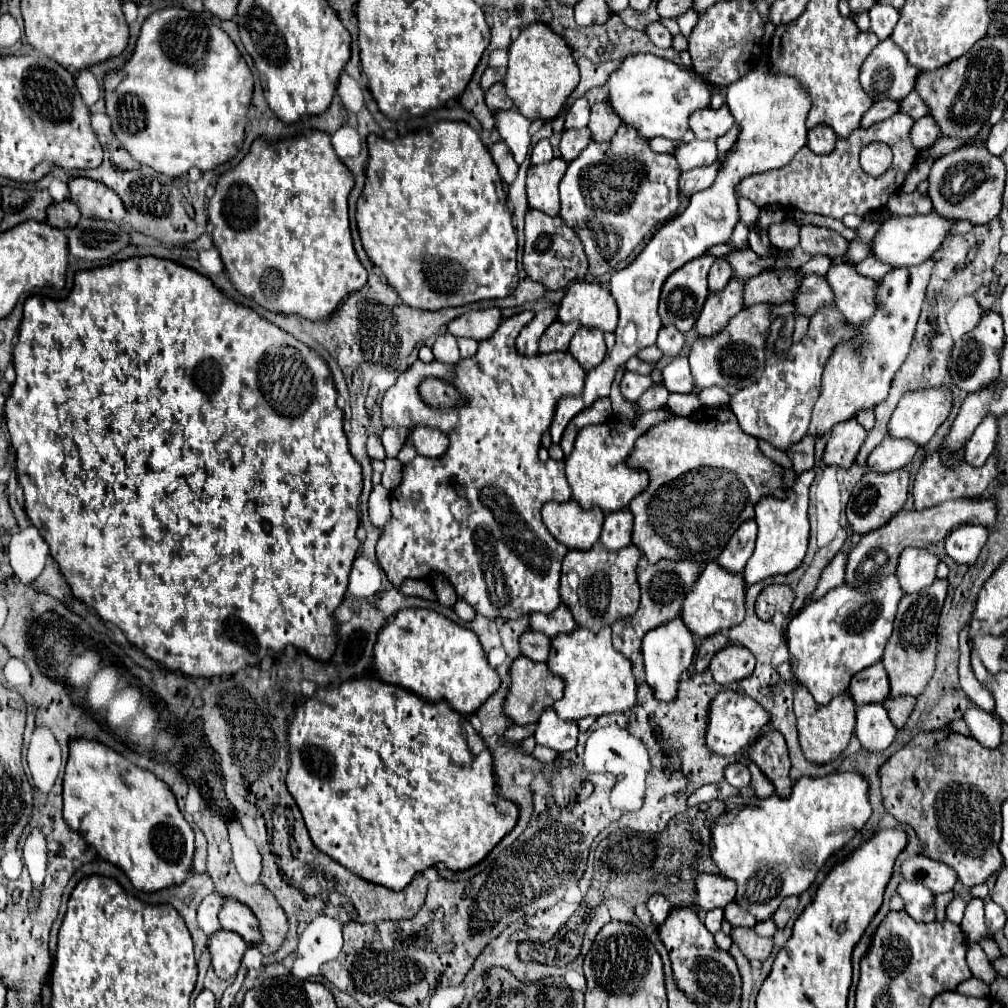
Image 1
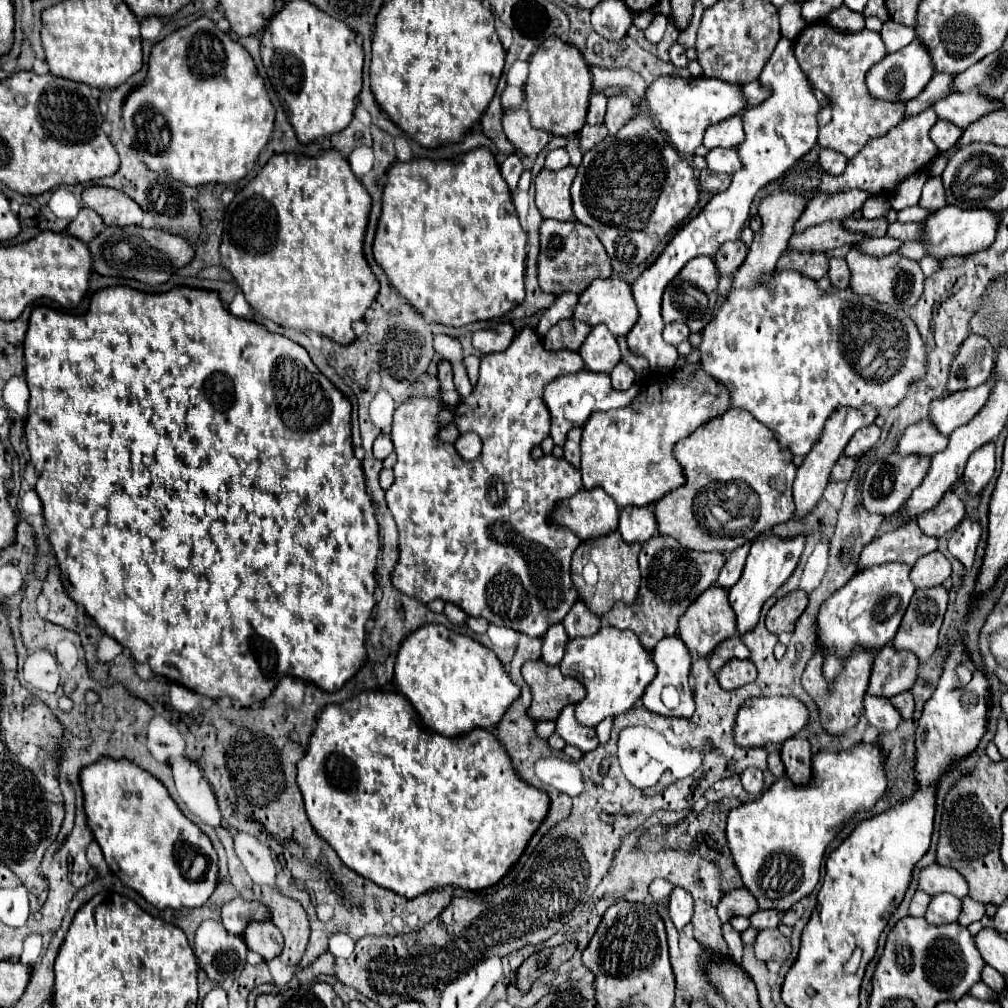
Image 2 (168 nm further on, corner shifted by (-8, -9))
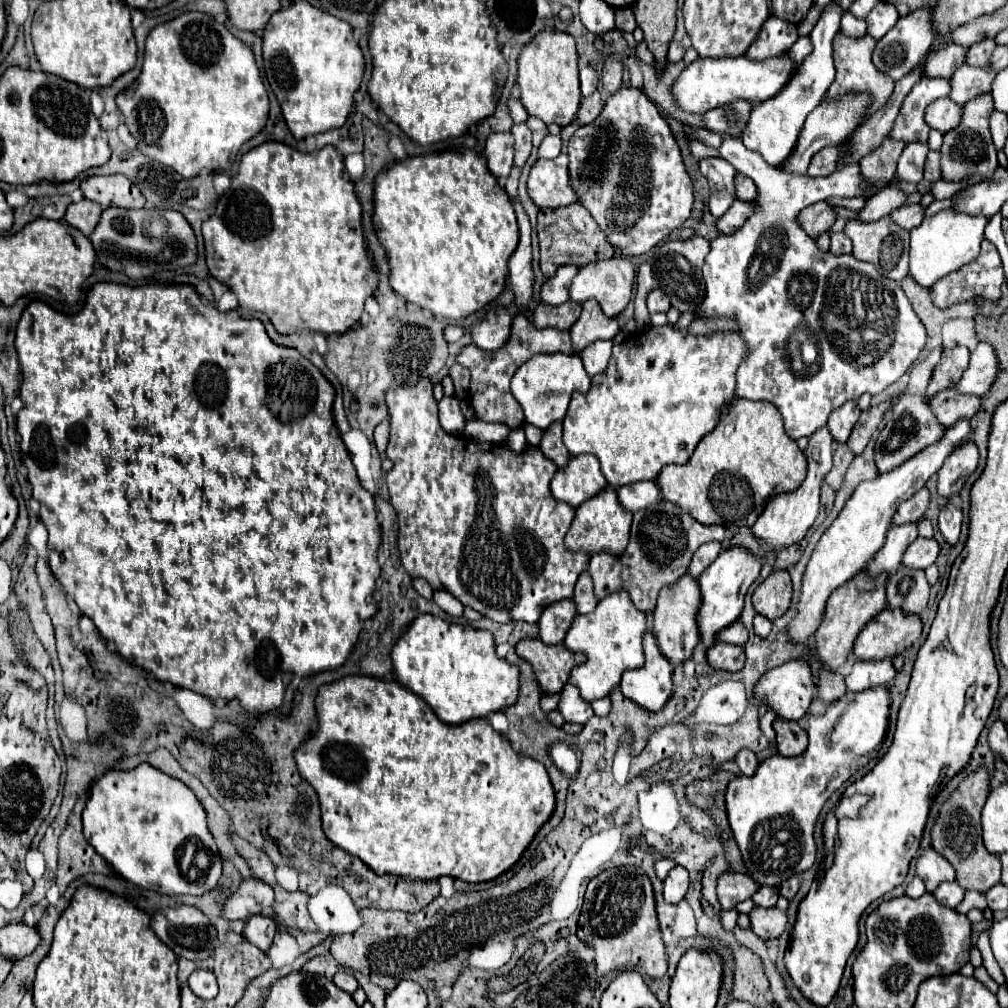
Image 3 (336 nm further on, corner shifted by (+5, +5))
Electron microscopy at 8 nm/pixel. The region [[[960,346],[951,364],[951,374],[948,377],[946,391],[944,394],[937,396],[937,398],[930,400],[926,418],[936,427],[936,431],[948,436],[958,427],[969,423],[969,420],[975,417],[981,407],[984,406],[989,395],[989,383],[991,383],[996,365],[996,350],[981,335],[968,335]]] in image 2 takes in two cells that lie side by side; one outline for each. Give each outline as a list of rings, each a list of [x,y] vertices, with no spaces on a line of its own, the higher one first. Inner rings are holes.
[[[970,334],[960,346],[951,364],[946,394],[991,383],[996,365],[996,350],[991,343],[981,335]]]
[[[988,383],[974,389],[944,393],[937,398],[932,398],[928,405],[926,419],[931,421],[936,431],[949,436],[955,429],[966,425],[979,413],[987,401],[989,390]]]

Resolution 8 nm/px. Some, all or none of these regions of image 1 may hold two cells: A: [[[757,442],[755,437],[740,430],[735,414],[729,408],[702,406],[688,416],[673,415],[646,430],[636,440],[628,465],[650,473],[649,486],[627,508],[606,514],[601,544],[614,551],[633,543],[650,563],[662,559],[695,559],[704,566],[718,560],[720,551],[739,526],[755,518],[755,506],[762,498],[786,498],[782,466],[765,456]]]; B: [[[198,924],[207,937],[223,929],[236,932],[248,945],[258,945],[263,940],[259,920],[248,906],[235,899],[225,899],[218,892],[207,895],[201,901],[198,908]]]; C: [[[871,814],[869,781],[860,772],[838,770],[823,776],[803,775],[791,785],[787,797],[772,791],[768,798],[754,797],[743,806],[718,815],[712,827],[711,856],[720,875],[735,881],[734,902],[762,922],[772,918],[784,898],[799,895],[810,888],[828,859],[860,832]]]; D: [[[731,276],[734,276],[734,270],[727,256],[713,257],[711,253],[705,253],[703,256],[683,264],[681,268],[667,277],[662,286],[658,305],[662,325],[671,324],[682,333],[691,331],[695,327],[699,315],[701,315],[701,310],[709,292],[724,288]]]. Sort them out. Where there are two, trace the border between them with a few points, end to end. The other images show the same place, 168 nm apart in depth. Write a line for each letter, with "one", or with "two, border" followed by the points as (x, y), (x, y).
A: two, border (628, 506), (633, 516), (632, 542)
B: two, border (226, 899), (218, 914), (221, 928)
C: one
D: two, border (715, 257), (709, 266), (707, 274), (707, 287), (710, 290)

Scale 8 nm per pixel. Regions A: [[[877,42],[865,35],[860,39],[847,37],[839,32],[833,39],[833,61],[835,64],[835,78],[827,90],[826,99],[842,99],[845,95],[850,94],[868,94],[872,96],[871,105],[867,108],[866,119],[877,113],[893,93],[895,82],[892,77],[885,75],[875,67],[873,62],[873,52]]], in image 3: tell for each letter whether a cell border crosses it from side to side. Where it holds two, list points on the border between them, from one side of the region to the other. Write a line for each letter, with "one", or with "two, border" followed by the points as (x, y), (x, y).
A: one

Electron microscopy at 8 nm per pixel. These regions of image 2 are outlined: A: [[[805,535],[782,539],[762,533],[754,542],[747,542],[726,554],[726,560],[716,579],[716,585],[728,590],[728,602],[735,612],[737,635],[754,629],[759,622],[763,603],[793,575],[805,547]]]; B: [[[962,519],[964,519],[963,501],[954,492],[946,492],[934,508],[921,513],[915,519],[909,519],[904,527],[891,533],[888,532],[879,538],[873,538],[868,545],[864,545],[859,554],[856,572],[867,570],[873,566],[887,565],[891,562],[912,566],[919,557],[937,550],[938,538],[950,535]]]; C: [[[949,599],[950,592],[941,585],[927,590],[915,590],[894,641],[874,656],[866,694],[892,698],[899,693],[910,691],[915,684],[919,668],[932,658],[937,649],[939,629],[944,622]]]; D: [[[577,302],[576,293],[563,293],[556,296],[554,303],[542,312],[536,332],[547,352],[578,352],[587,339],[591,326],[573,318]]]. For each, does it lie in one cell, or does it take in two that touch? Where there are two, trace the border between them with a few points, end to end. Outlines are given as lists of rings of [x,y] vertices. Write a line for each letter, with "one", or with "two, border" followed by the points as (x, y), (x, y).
A: two, border (752, 542), (742, 572), (728, 590)
B: two, border (915, 519), (915, 522), (926, 534), (937, 538)
C: two, border (892, 643), (897, 650), (912, 652), (920, 666)
D: two, border (572, 318), (564, 318), (557, 322), (544, 335), (542, 340)

